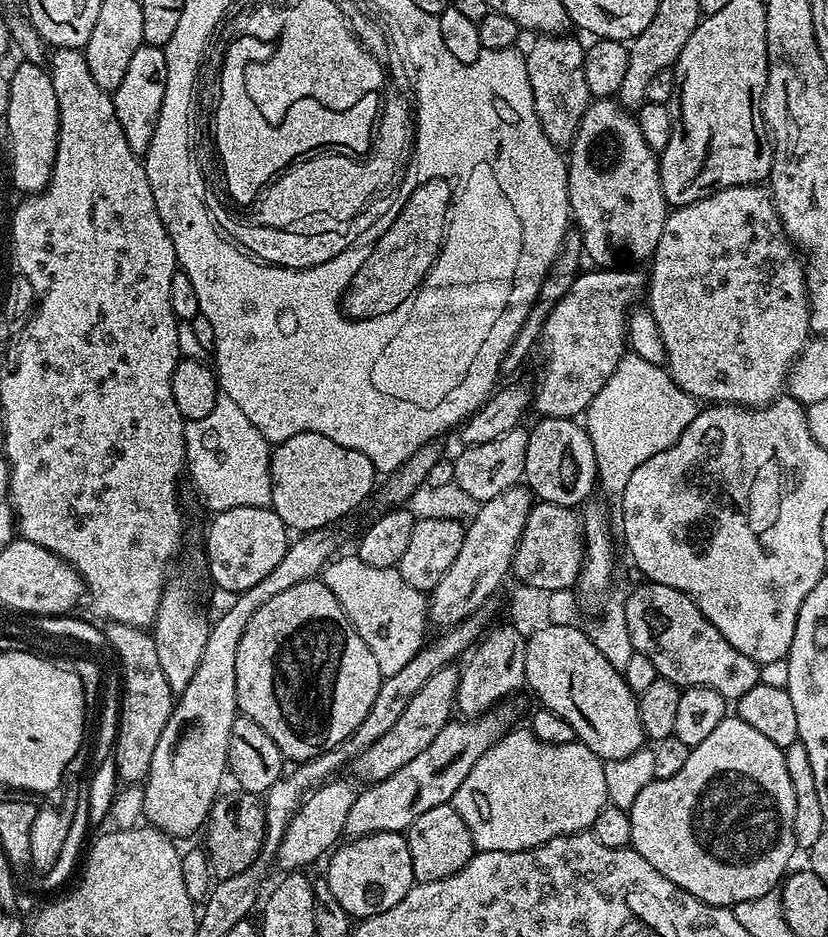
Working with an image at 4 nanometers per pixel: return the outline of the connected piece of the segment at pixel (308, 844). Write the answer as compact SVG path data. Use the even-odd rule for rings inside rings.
M331 779L312 789L300 803L299 810L292 815L275 859L275 863L281 864L284 870L307 869L307 864L320 859L323 861L341 843L346 826L346 814L350 814L350 806L354 806L357 789L351 788L346 781L340 779Z

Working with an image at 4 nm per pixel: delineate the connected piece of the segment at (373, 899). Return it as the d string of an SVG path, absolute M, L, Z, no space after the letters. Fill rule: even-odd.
M375 832L349 839L327 857L327 864L326 877L330 891L352 918L377 916L390 910L390 906L398 906L414 883L410 846L398 832Z

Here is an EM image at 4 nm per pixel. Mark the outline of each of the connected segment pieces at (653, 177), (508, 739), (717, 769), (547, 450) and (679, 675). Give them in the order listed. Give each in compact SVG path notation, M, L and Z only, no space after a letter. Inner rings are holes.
M596 98L589 103L584 116L580 120L580 125L576 131L576 137L572 139L570 147L566 152L568 162L568 206L570 209L571 219L574 221L575 227L580 233L582 242L584 243L583 255L593 260L596 266L612 266L617 262L632 262L628 260L644 260L647 261L655 252L658 246L658 238L662 238L662 226L666 222L670 211L670 205L664 196L664 191L660 185L660 162L657 153L651 152L646 145L643 144L642 130L638 126L635 115L629 109L620 105L619 99L616 98ZM592 144L600 144L596 148L596 152L592 152Z
M517 727L498 741L466 774L466 782L458 786L450 801L453 808L466 822L481 852L525 852L554 839L555 836L571 836L574 832L591 829L594 818L608 803L604 761L595 756L586 745L579 742L554 746L532 733L527 727Z
M729 714L724 717L722 722L718 722L718 726L714 726L713 732L706 739L694 745L690 758L686 758L682 770L678 770L678 774L674 774L674 778L650 781L642 790L642 794L638 794L638 798L634 798L634 806L627 809L630 818L630 834L632 835L631 847L635 848L638 854L642 854L642 858L646 858L646 862L650 862L650 866L654 866L654 870L658 870L658 874L670 878L670 882L674 882L682 890L694 894L694 898L707 904L731 906L738 902L746 902L750 898L762 898L762 894L773 891L785 879L790 868L788 863L791 862L792 855L797 855L798 852L794 834L795 805L794 782L790 782L790 774L786 770L784 749L774 746L774 742L770 742L770 738L758 734L758 730L754 730L754 726L742 722L739 716Z
M545 416L537 421L528 428L523 483L537 501L567 508L583 505L589 499L587 496L592 487L595 489L598 484L594 446L587 427L575 419Z
M640 582L632 593L624 596L624 613L633 649L646 654L646 658L654 662L654 670L659 679L674 682L681 690L706 686L710 690L718 690L718 694L722 694L729 702L740 700L746 690L761 683L761 665L746 658L746 654L734 650L734 646L730 646L730 642L726 642L726 638L718 634L718 626L710 623L706 614L702 614L702 610L698 610L696 603L686 594L682 594L682 590L674 590L674 586Z

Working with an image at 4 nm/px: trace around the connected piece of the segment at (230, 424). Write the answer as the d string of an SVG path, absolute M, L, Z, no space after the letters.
M221 398L201 420L184 425L186 472L208 503L209 513L234 510L238 506L267 508L272 502L272 448L268 439L246 418L244 411Z

